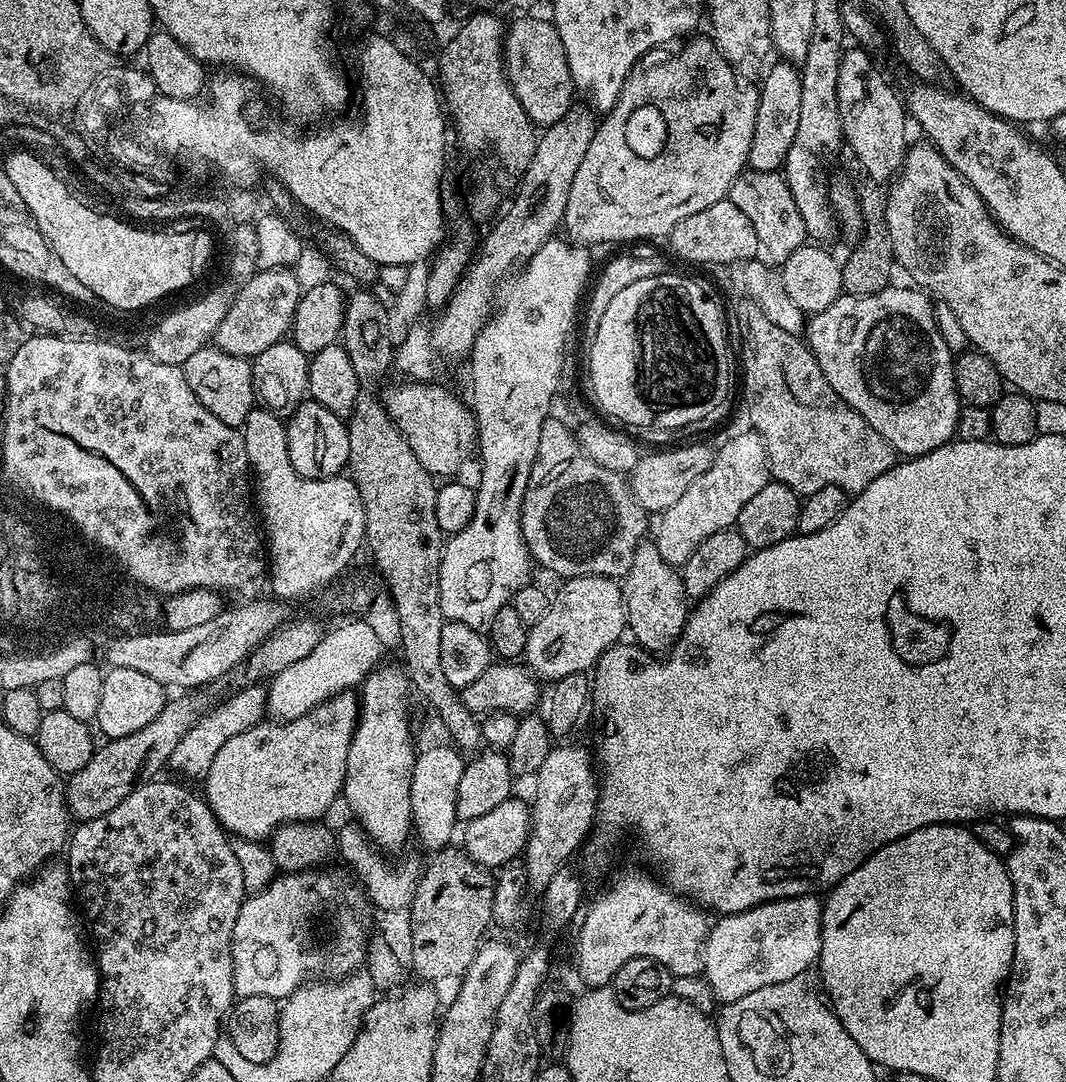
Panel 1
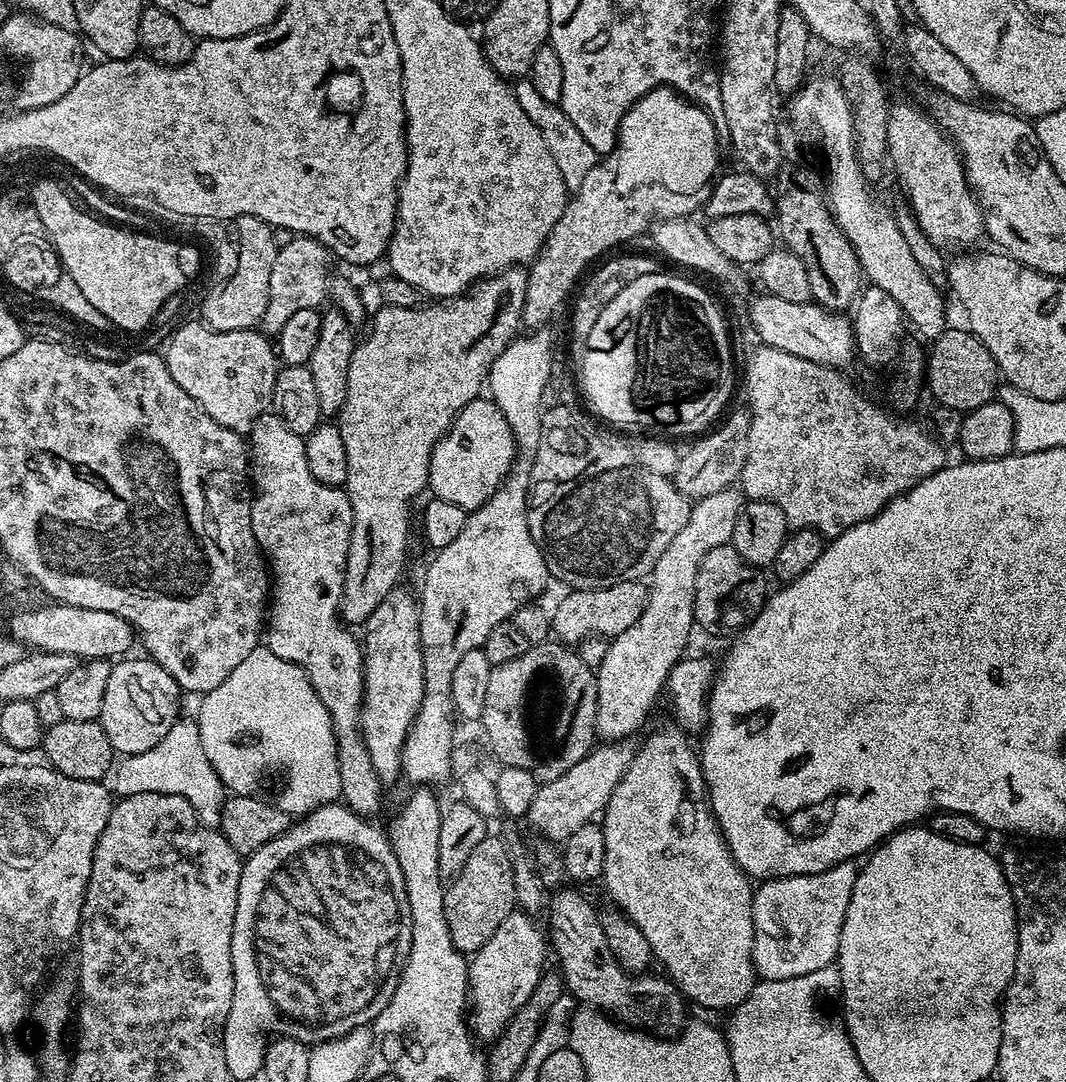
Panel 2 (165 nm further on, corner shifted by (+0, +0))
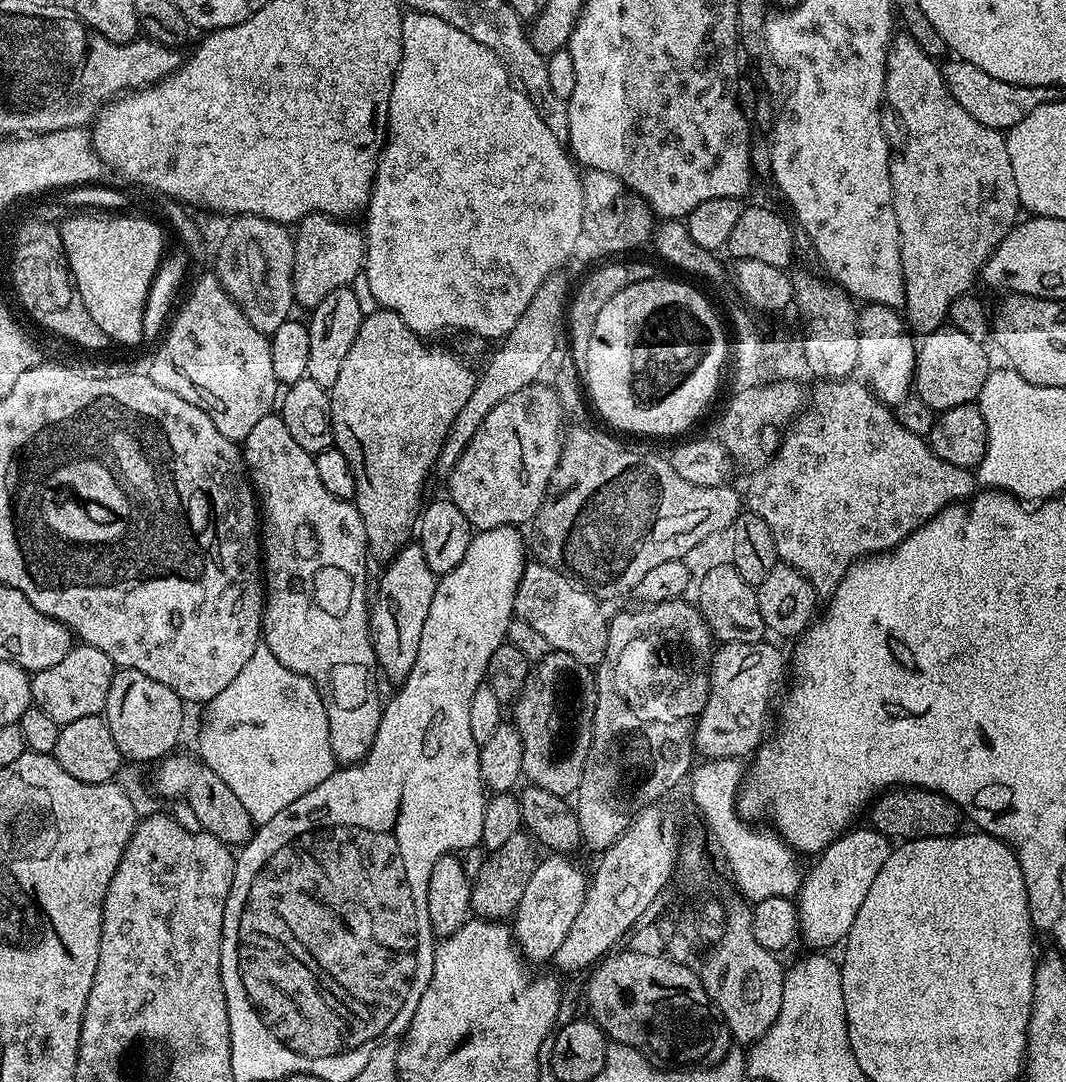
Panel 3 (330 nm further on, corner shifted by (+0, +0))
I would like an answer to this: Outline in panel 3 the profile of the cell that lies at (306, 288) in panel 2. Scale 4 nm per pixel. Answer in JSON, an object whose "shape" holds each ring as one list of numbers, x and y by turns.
{"shape":[[315,212,299,221,294,232,294,270,292,271,292,298,297,305,311,310,330,294,330,290,347,288,352,279,361,275,366,251,366,236,344,218]]}

